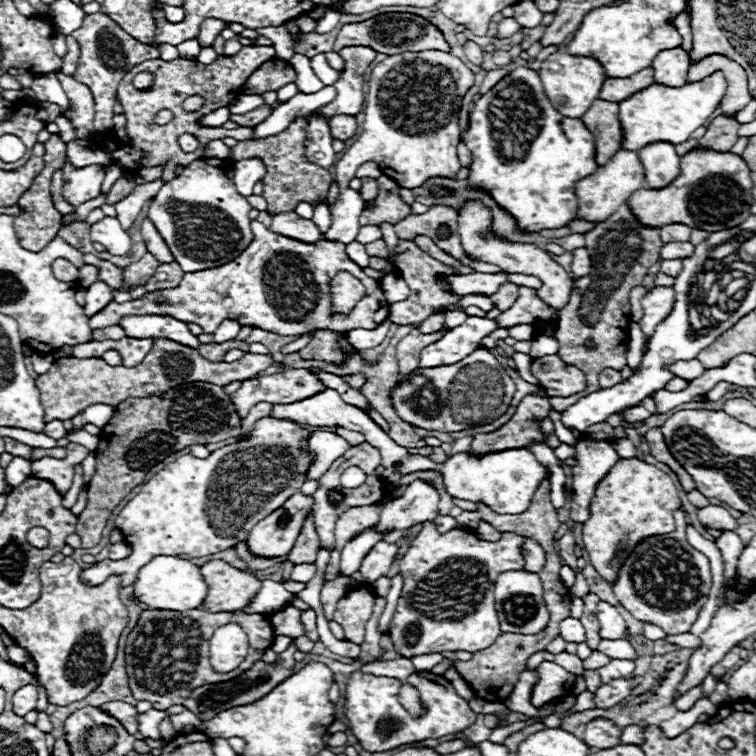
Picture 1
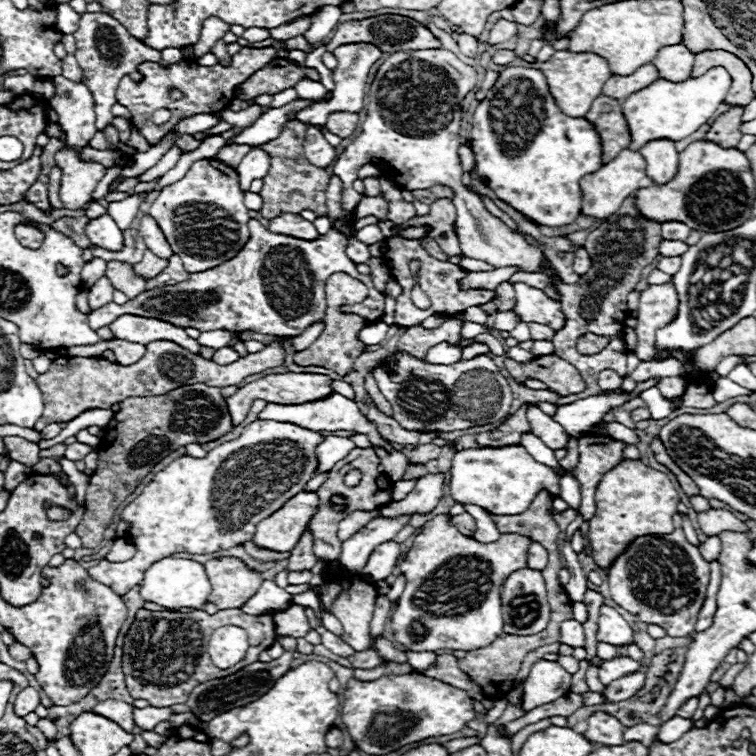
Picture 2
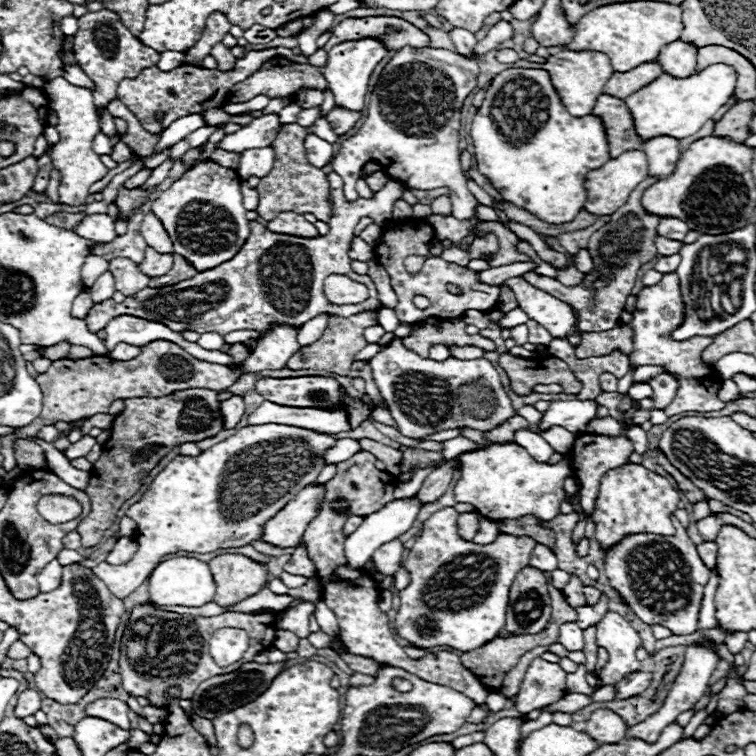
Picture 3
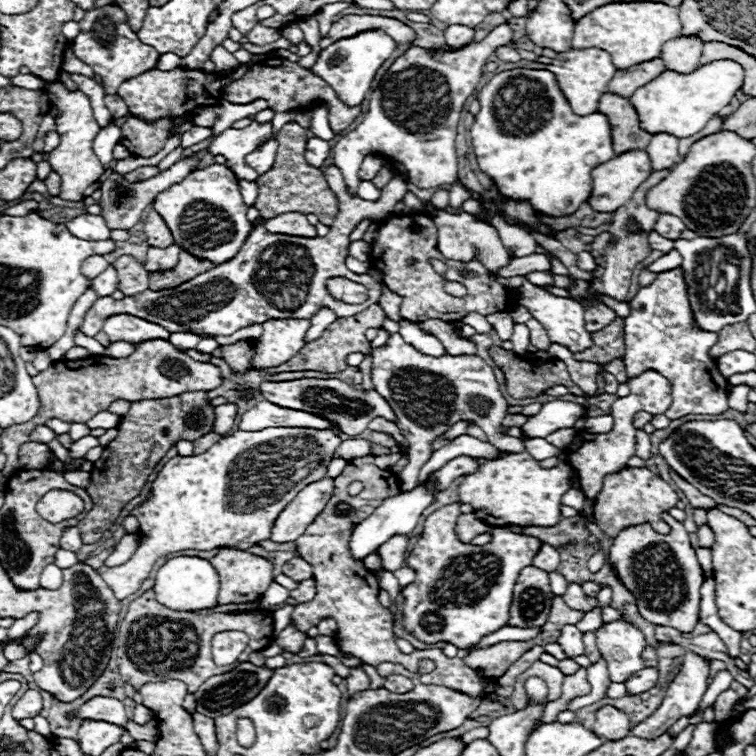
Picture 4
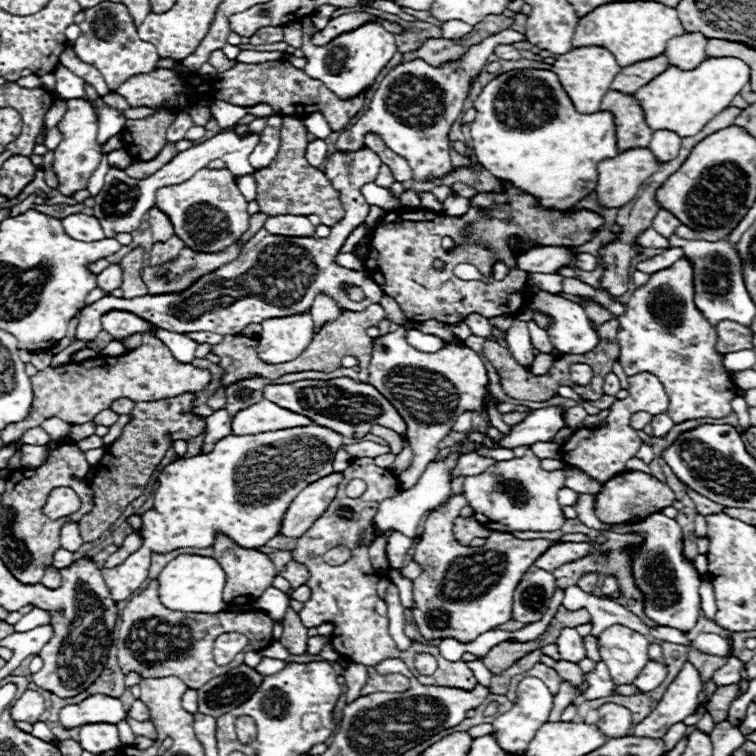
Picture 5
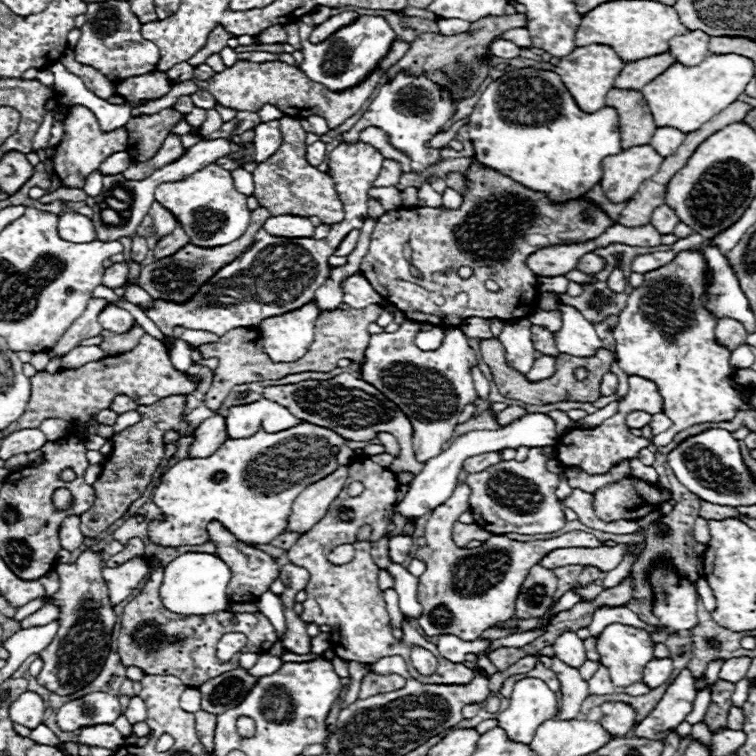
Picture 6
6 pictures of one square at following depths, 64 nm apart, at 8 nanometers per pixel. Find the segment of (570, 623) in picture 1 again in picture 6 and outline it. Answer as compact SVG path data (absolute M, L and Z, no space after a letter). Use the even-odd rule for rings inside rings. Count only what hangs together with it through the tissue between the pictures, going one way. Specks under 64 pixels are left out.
M564 632L558 636L558 640L554 642L554 650L556 656L566 662L572 668L580 668L586 662L586 652L584 652L584 644L582 640L576 636L576 632Z

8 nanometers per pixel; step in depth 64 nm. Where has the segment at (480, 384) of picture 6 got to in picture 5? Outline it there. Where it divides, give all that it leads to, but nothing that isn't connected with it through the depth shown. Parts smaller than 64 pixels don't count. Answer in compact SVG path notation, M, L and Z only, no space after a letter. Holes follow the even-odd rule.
M486 395L485 400L487 402L488 419L491 424L494 424L498 430L502 430L502 432L510 434L510 432L512 432L512 428L510 428L510 426L506 426L506 424L502 422L502 414L498 411L496 405L490 400L489 395Z

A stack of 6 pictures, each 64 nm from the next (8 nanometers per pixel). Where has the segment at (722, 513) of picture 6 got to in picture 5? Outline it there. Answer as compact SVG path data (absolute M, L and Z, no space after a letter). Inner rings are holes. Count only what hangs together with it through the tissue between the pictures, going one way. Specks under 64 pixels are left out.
M684 486L686 488L686 492L688 492L688 496L692 498L692 502L694 502L694 506L696 506L696 510L700 512L700 514L714 514L714 512L722 512L724 510L724 506L720 506L720 504L716 504L716 502L712 502L712 500L708 500L708 498L704 498L704 496L700 496L700 494L696 494L692 488L688 488L688 486Z

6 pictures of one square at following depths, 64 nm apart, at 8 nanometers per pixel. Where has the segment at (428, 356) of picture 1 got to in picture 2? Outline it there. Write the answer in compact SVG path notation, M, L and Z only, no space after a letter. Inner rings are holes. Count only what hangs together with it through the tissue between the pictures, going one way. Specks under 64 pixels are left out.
M462 322L462 340L474 340L478 334L488 332L484 324L476 324L476 322ZM440 342L432 348L428 348L424 362L432 362L432 364L452 364L452 362L460 362L460 354L462 354L464 346L452 346L448 342Z

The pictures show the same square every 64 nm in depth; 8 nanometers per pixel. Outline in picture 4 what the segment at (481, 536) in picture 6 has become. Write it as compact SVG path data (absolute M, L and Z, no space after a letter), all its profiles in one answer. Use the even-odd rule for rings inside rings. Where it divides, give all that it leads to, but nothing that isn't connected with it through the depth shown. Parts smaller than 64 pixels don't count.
M474 512L460 514L460 522L456 522L456 534L462 542L472 542L472 538L482 532L486 532L486 524Z

